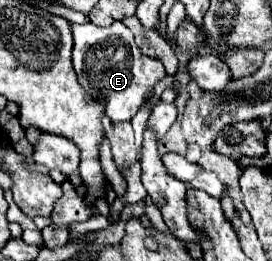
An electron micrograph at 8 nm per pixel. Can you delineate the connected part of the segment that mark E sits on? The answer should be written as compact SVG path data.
M115 21L111 27L103 29L93 23L73 25L73 67L83 89L99 103L107 105L107 117L113 121L131 121L139 107L145 103L147 91L151 91L165 75L163 63L141 53L133 41L133 33L121 23Z

